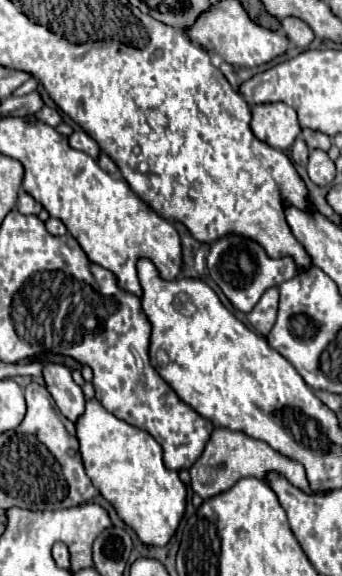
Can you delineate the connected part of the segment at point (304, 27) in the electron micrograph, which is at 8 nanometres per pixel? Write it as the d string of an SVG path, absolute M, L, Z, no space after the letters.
M285 17L285 19L281 21L281 27L283 27L283 31L287 33L289 41L295 43L295 45L299 45L299 47L303 47L303 49L307 49L309 43L315 39L313 29L311 29L305 21L301 21L301 19L297 19L297 17Z

